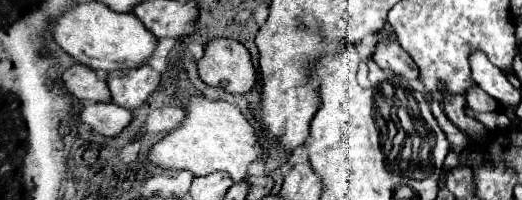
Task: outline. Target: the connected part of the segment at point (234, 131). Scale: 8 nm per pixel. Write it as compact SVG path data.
M193 96L187 106L185 122L171 130L163 140L159 140L151 152L149 160L161 168L191 170L195 176L205 176L211 172L227 172L235 182L249 176L249 166L263 156L257 130L241 114L241 110L223 100L207 100Z

